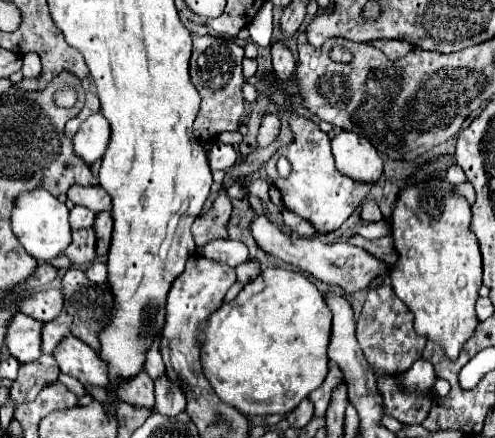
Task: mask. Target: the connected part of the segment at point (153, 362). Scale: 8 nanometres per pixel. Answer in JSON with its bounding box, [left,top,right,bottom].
[146,337,164,379]

